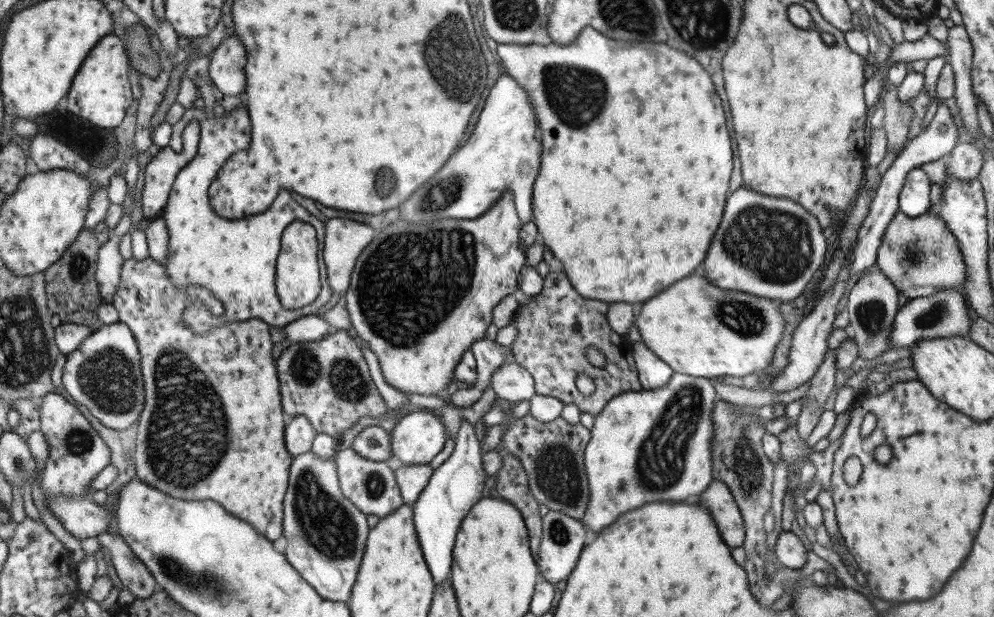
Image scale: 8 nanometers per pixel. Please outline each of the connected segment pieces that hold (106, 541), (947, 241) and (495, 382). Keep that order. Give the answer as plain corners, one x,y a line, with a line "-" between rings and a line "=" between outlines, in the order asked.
102,532
96,536
102,550
109,553
110,561
121,584
136,598
146,598
157,586
154,578
133,554
118,533
=
933,211
910,218
897,212
883,231
876,250
875,268
908,300
926,297
943,289
959,289
964,294
965,267
954,236
=
514,360
503,363
491,375
489,384
496,396
503,399
508,407
529,400
534,395
532,376

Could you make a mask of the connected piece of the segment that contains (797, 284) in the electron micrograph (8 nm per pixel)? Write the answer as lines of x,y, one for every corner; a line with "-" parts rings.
746,186
736,188
725,202
721,224
703,260
704,277
720,289
741,291
779,303
793,300
803,292
813,272
823,265
825,237
821,230
816,219
792,200
765,196

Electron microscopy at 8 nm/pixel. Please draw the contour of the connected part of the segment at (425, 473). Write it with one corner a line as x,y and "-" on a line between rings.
400,465
395,472
395,483
401,494
402,504
413,504
423,488
427,485
431,474
429,465

